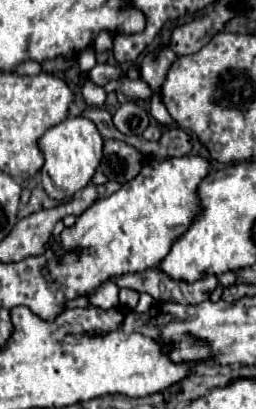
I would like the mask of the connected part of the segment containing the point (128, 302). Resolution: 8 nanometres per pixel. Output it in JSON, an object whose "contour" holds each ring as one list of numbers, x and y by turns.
{"contour":[[125,288,121,290,121,306,123,308,133,310,137,306,137,302,139,302,139,294,135,290,125,290]]}

